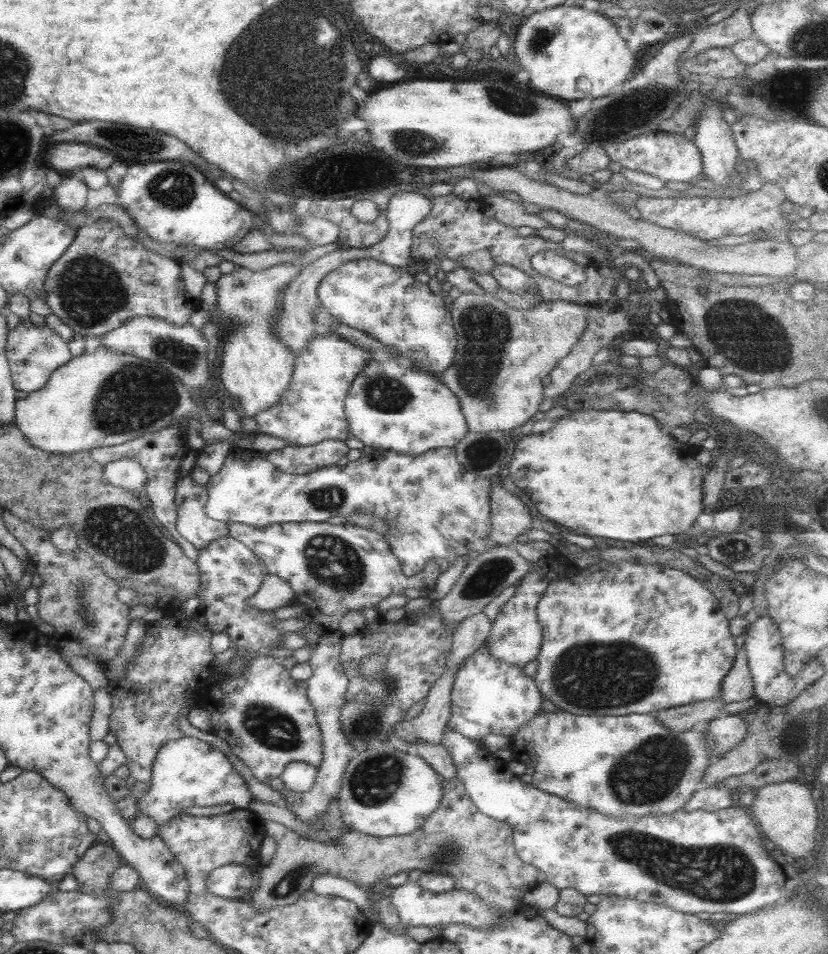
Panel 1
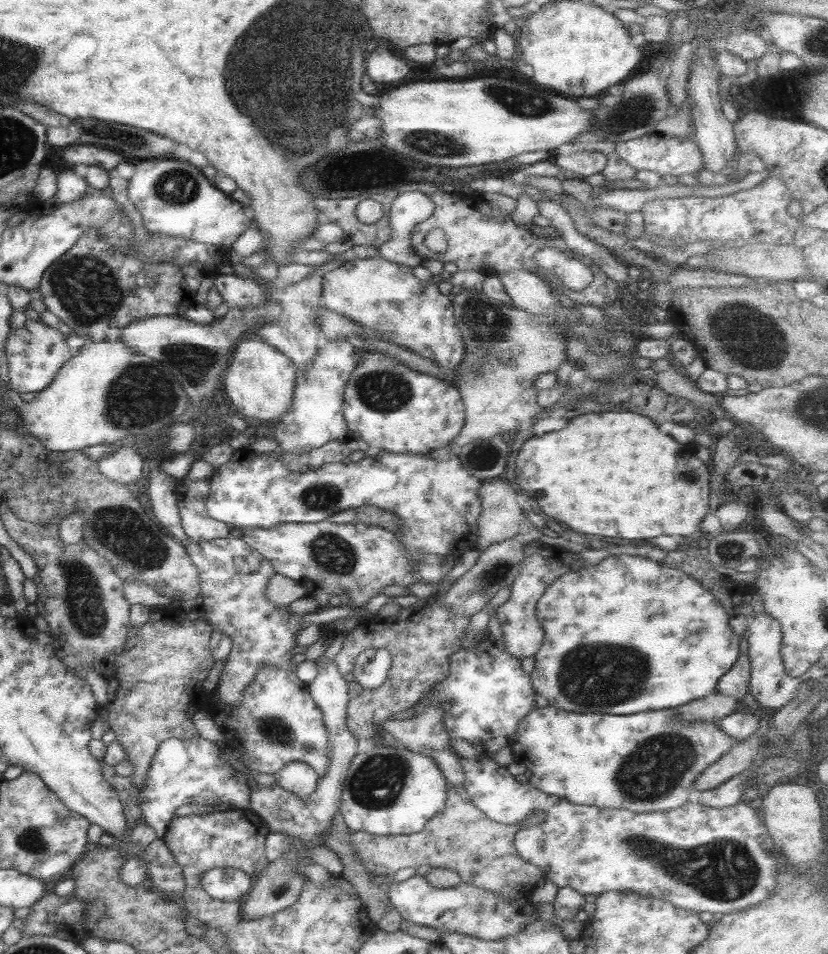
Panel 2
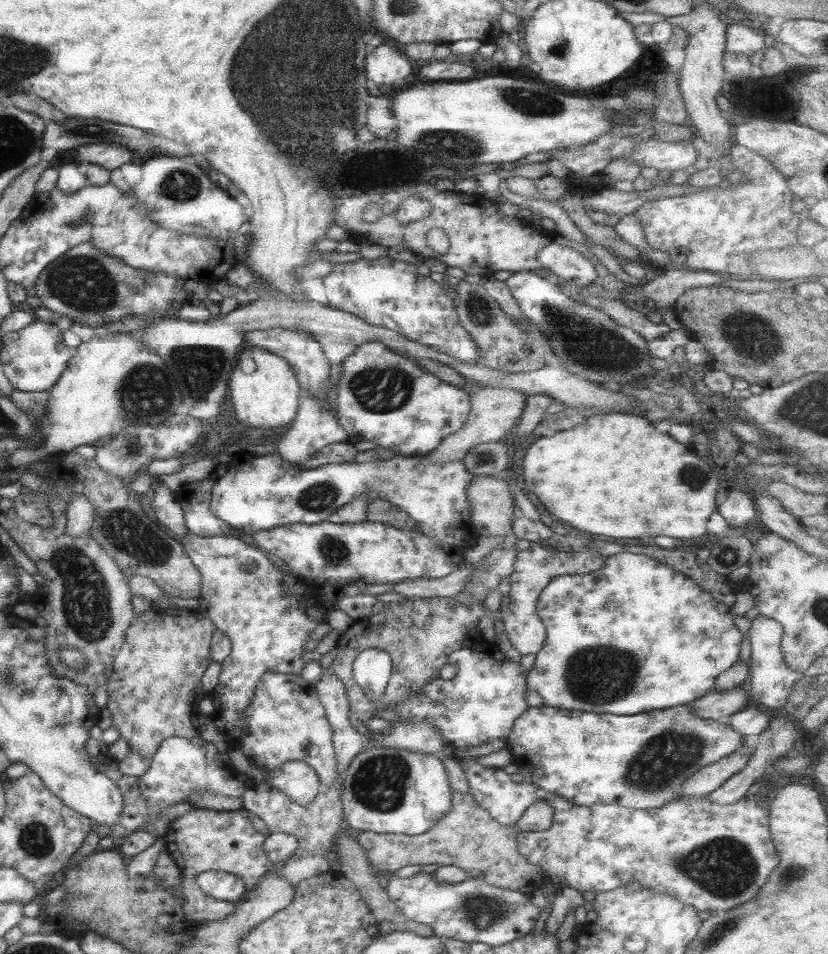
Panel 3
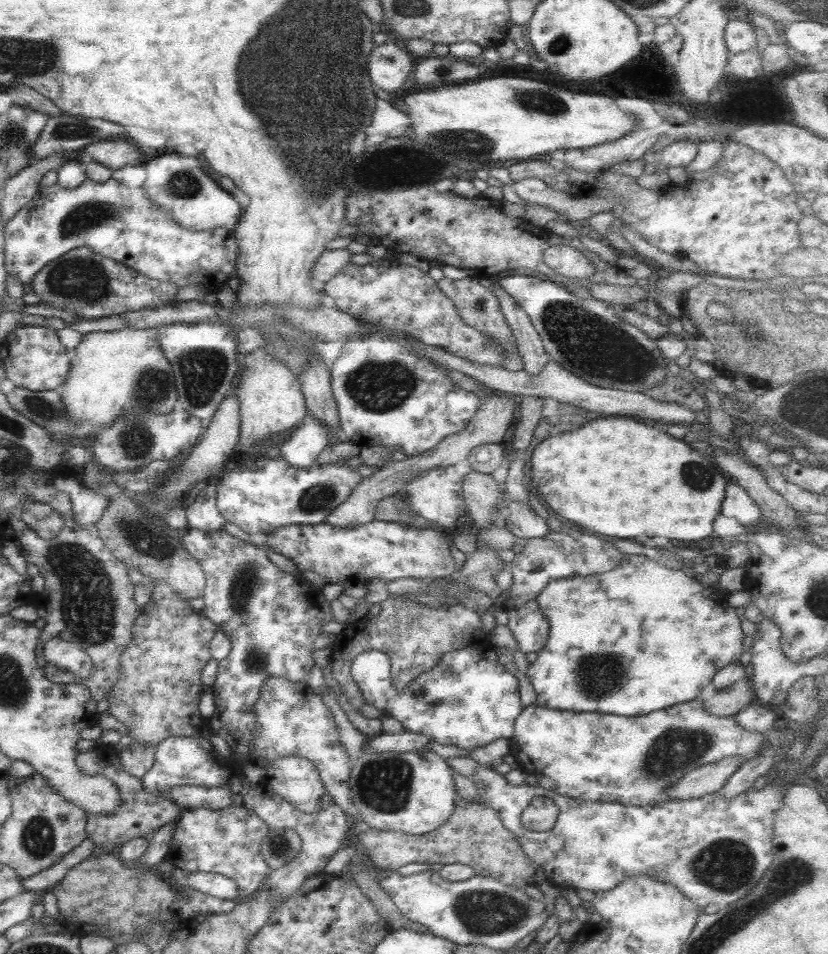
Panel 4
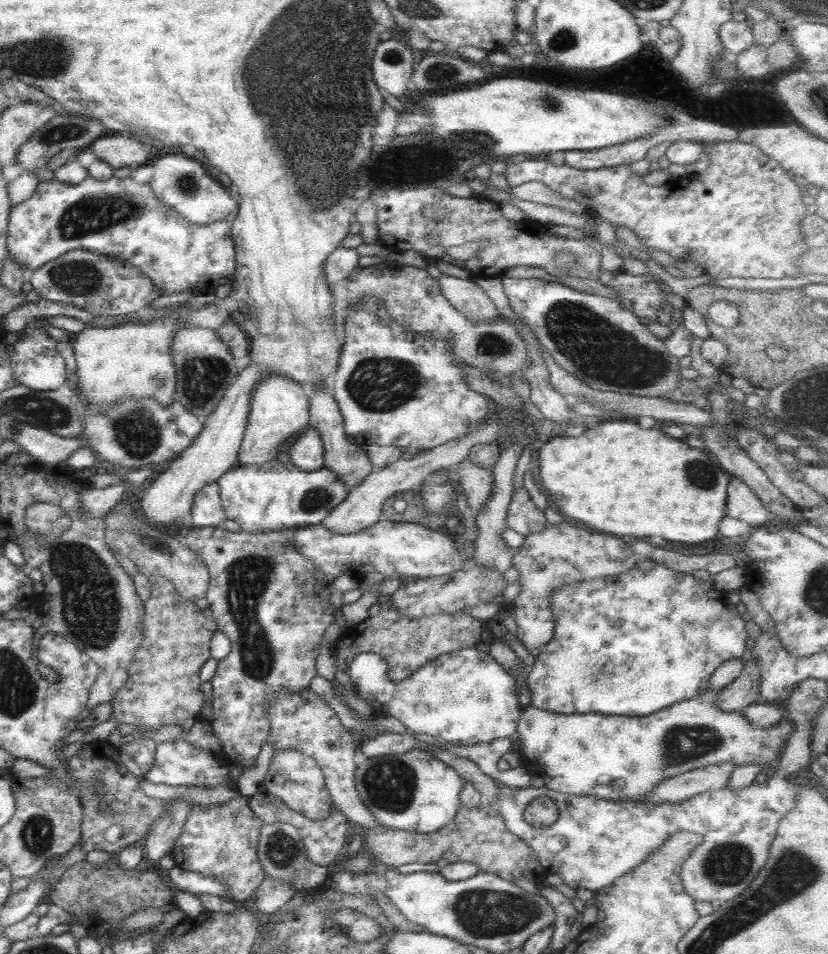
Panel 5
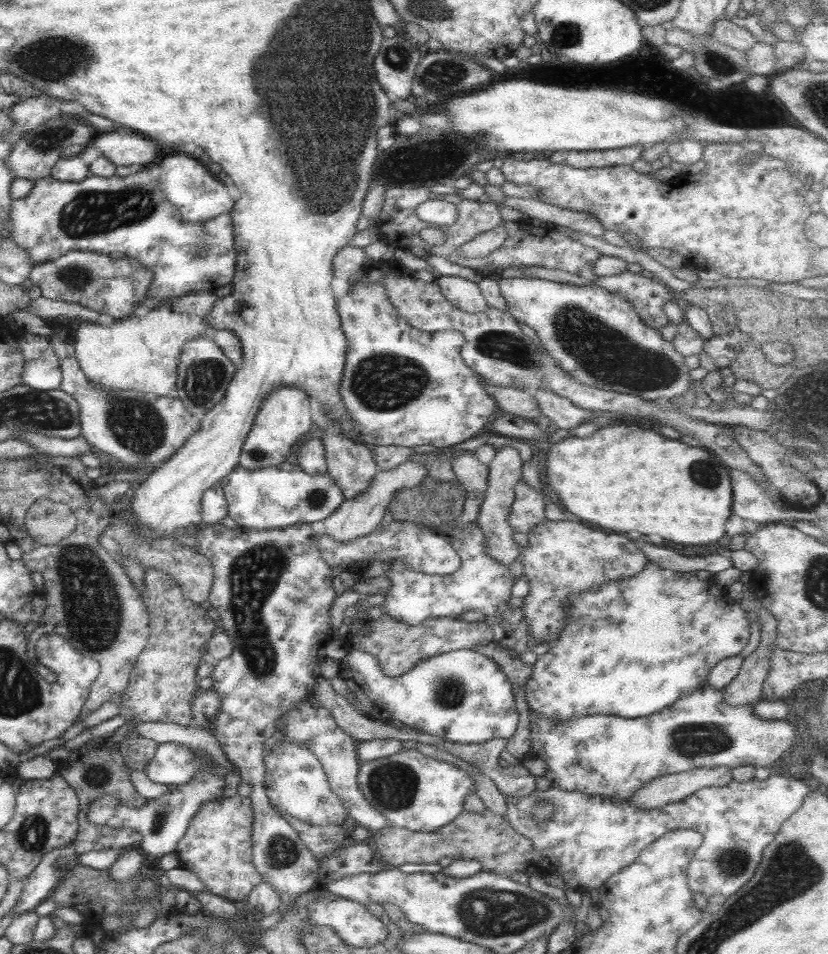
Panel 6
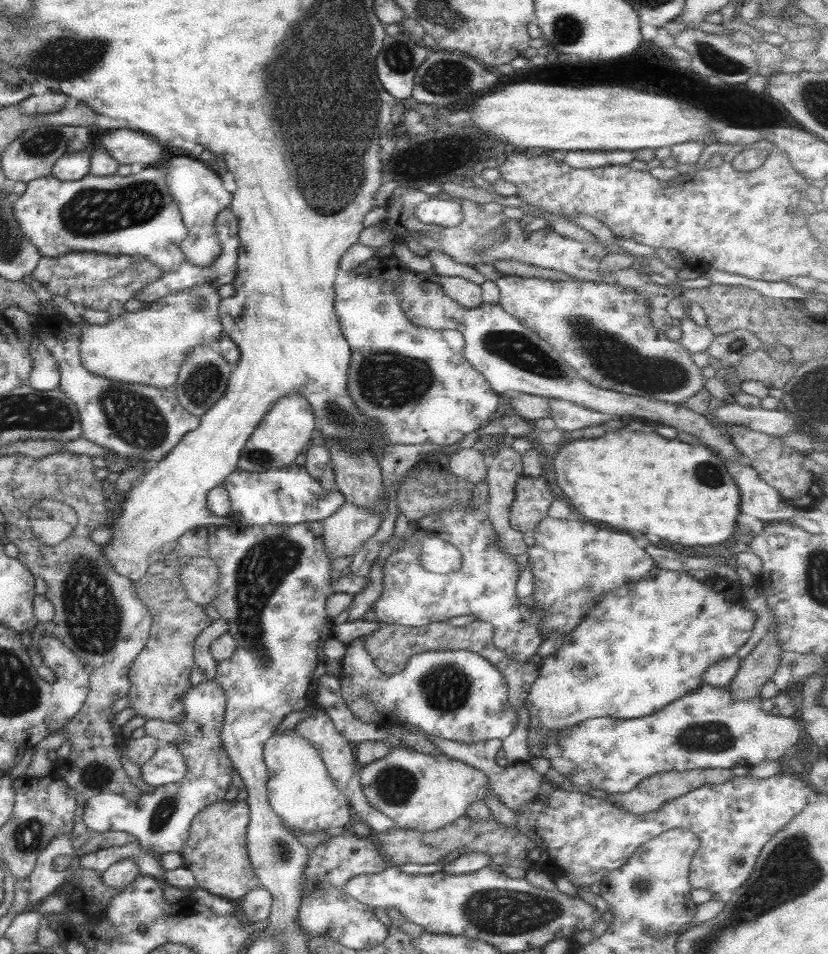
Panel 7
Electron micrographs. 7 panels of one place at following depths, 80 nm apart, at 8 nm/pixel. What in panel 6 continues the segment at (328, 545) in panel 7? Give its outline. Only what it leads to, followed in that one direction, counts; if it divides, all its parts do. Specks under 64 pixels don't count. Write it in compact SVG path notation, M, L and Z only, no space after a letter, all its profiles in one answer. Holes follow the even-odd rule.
M408 459L401 464L397 464L391 470L376 472L372 482L369 483L368 488L363 493L359 493L359 496L353 498L350 502L344 499L341 505L333 510L333 513L322 520L323 532L335 542L353 540L373 532L380 526L379 522L386 513L386 505L391 502L393 493L402 488L417 486L421 479L426 476L426 472L426 467L423 464Z

